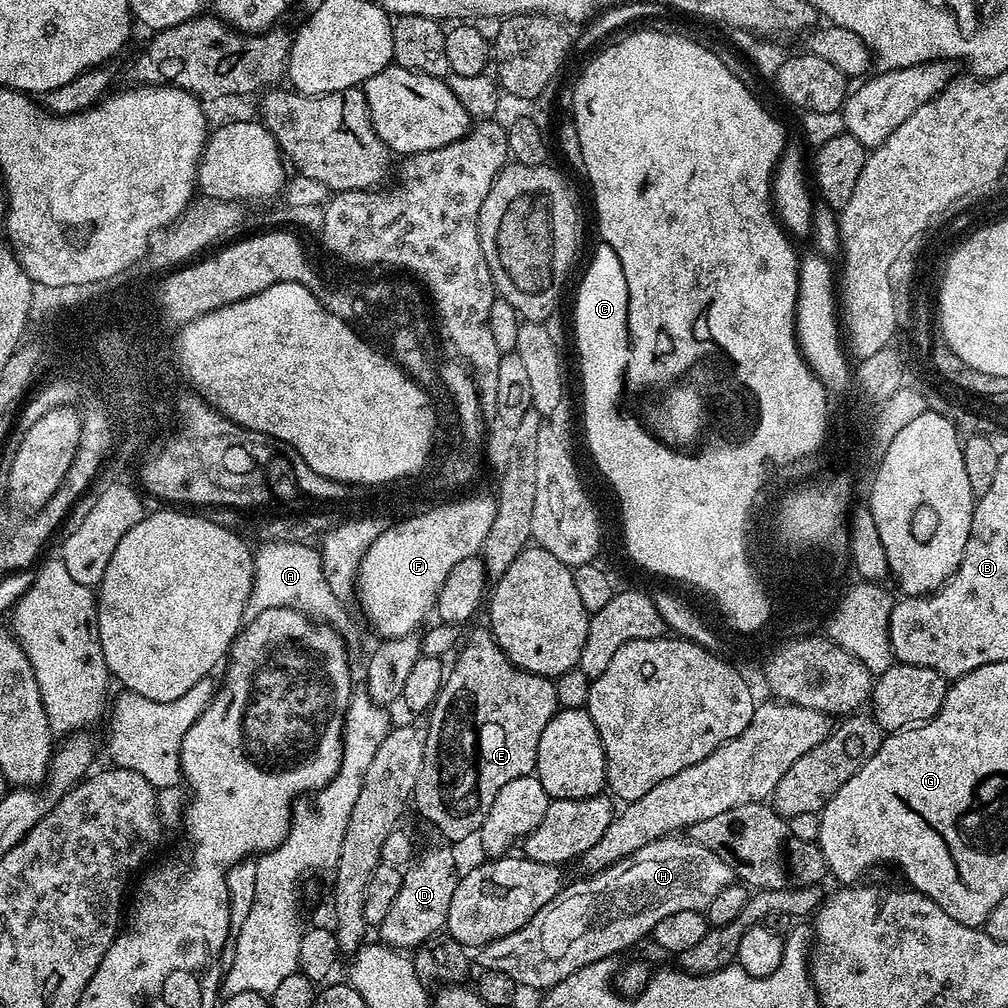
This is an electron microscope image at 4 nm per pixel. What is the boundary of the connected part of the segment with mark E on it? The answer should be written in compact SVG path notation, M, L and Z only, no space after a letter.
M491 631L476 632L466 640L455 653L456 661L447 669L444 685L430 709L432 717L427 717L424 764L414 793L417 810L448 840L460 840L471 832L473 835L486 818L498 790L502 790L506 782L514 782L514 778L535 773L538 738L542 738L546 722L558 711L555 683L549 677L519 668L502 651Z

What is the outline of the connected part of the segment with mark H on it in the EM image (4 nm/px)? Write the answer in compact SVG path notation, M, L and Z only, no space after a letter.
M673 834L662 840L655 840L642 850L630 854L626 859L619 860L614 866L595 873L591 878L580 878L573 884L565 883L557 896L552 899L522 930L509 936L490 941L479 949L481 965L484 968L502 970L502 974L510 974L517 985L528 988L547 990L553 988L562 978L574 974L582 966L593 964L599 960L612 958L615 952L624 952L632 948L643 936L647 937L662 918L670 914L678 914L678 910L707 909L708 903L716 897L728 884L733 883L734 869L714 850L694 842L691 838L679 840Z

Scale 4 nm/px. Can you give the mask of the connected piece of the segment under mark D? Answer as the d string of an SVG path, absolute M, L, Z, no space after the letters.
M428 848L417 864L411 864L402 875L402 886L398 898L394 898L394 906L390 906L390 914L378 925L379 939L397 950L415 950L429 943L435 937L432 935L447 925L450 898L454 898L458 879L456 860L448 848Z

